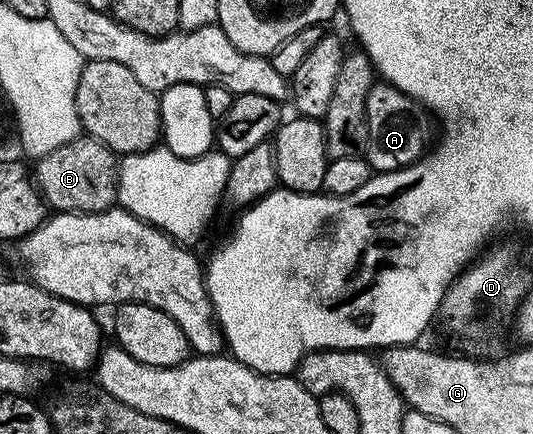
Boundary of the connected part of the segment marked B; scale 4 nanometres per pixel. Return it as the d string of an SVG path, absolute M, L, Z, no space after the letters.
M81 135L65 147L38 158L33 176L44 202L52 210L65 213L100 213L116 204L119 164L117 154L96 137Z

